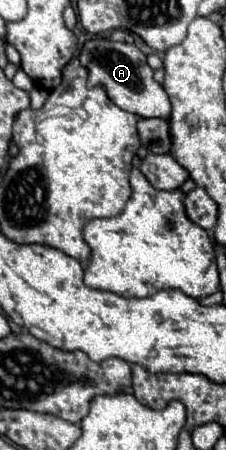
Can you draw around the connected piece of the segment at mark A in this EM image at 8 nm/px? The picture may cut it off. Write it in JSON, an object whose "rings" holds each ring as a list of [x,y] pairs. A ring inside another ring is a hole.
{"rings":[[[96,38],[84,44],[78,60],[88,68],[88,86],[104,86],[110,100],[122,110],[140,118],[170,118],[170,104],[166,102],[168,96],[164,94],[164,88],[152,78],[152,68],[146,64],[146,56],[134,44]]]}

